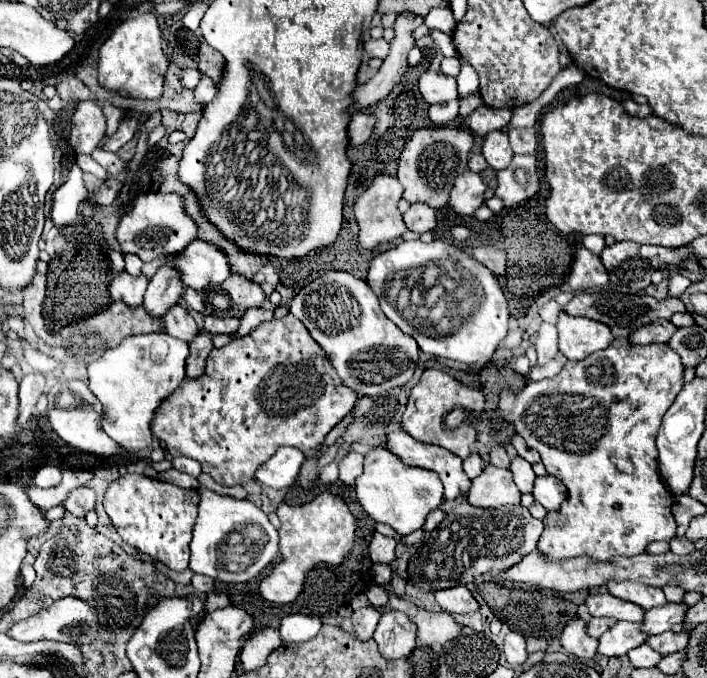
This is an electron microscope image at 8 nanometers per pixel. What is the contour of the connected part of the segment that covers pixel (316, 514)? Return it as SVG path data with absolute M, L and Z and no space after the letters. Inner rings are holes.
M322 492L318 494L312 502L302 504L302 506L288 506L286 502L280 502L276 508L276 514L282 522L280 532L280 554L282 554L282 562L274 566L272 574L268 578L262 580L260 584L260 594L264 596L264 600L268 602L276 602L276 604L286 604L296 600L296 596L302 590L306 572L316 566L316 564L330 564L330 566L338 566L344 562L344 558L348 556L352 544L354 544L354 516L352 512L346 508L346 504L342 504L344 508L334 508L336 500L332 492Z

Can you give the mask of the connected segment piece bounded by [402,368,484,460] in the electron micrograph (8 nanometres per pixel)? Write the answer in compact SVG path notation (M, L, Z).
M424 370L420 382L412 388L406 412L402 416L402 428L410 432L414 438L426 444L436 444L442 448L448 448L462 460L466 460L472 454L472 448L476 444L476 428L474 424L462 424L456 430L448 430L444 426L444 416L450 414L454 408L466 408L470 412L480 412L484 410L484 394L482 390L470 388L462 382L458 382L452 374L442 372L442 370Z

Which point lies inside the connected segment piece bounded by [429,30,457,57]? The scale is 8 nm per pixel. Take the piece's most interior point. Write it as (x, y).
(441, 41)

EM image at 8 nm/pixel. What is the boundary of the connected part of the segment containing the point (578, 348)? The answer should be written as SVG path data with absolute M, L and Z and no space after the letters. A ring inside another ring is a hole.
M564 312L558 318L558 332L560 332L560 352L568 360L584 360L586 356L604 350L614 340L610 328L606 324L598 324L586 318L566 316Z

